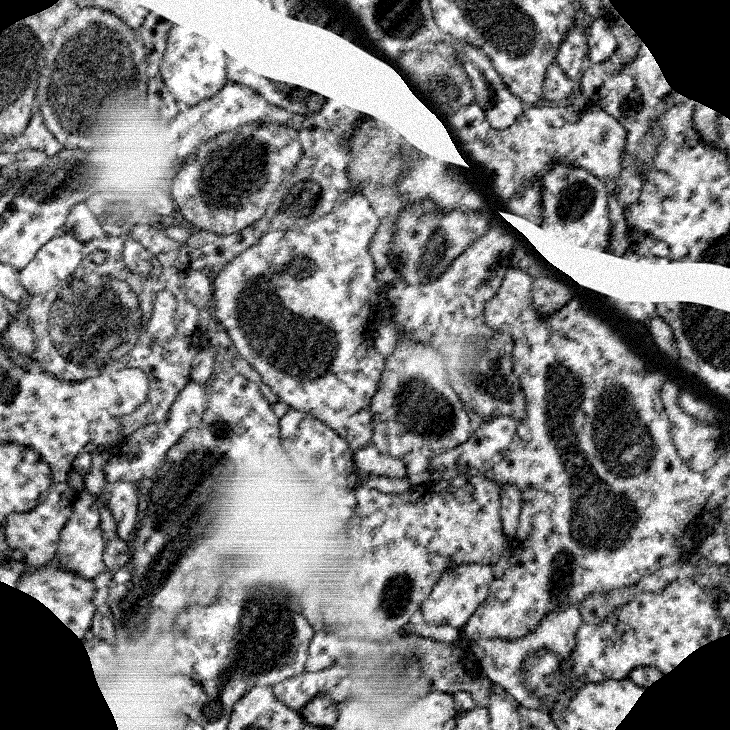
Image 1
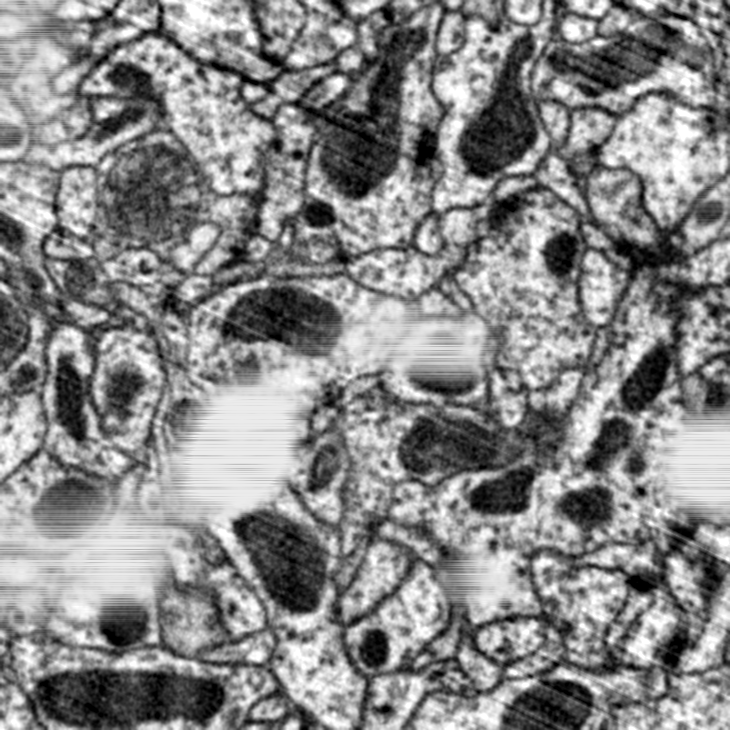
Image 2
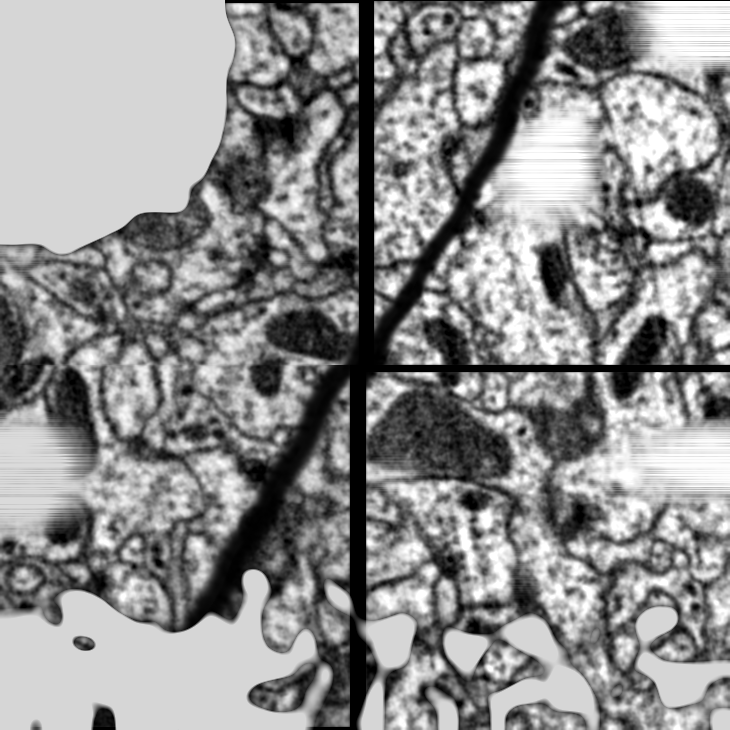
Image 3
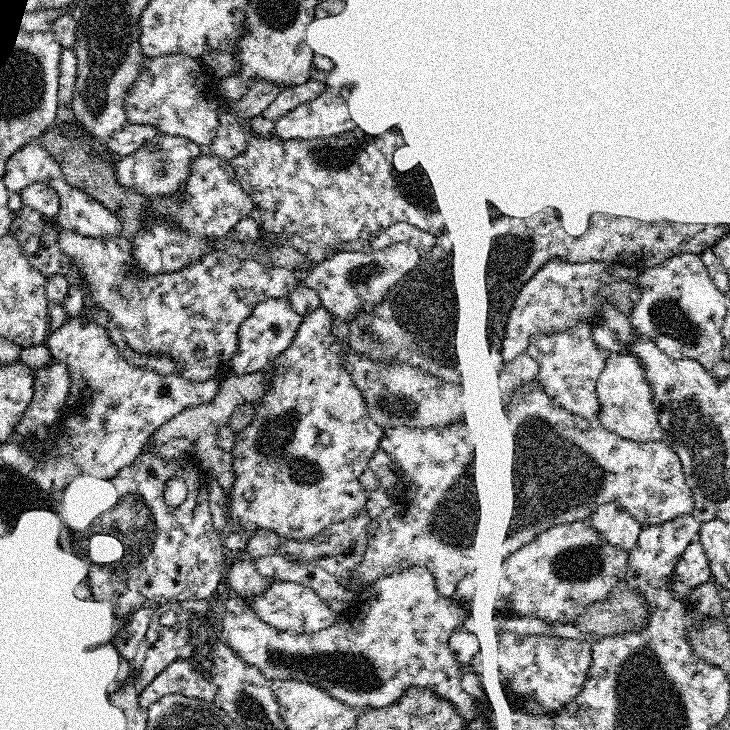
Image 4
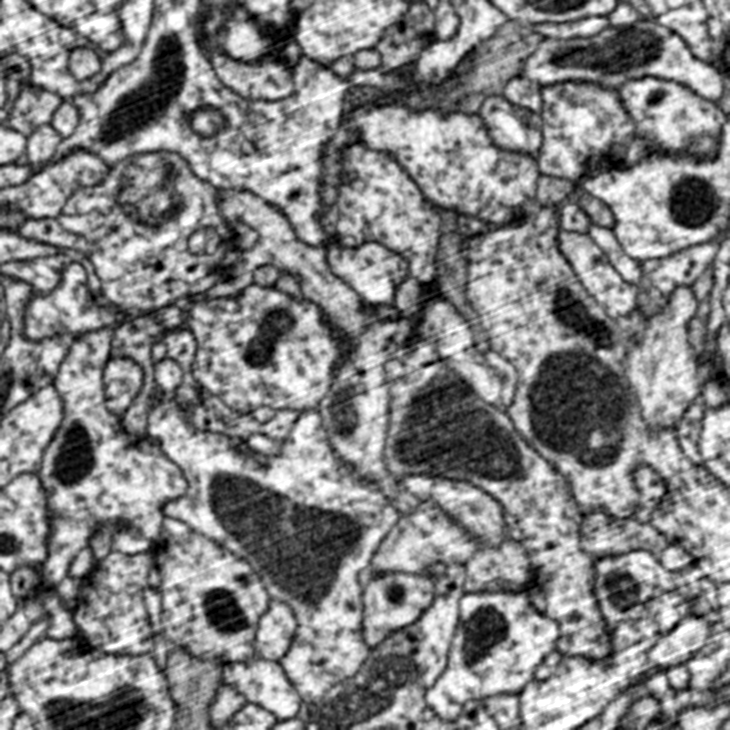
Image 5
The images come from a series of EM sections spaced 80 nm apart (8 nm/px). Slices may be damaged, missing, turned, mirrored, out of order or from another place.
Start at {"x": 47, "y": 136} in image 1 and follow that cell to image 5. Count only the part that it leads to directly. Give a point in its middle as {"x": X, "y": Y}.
{"x": 27, "y": 366}

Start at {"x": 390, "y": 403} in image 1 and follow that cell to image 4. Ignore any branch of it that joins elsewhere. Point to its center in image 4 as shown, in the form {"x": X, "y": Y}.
{"x": 350, "y": 282}

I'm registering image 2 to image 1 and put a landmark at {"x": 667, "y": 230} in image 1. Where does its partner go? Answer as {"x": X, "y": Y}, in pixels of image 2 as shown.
{"x": 457, "y": 701}

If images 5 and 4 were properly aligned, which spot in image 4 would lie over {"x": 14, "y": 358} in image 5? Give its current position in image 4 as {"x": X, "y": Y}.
{"x": 233, "y": 706}

